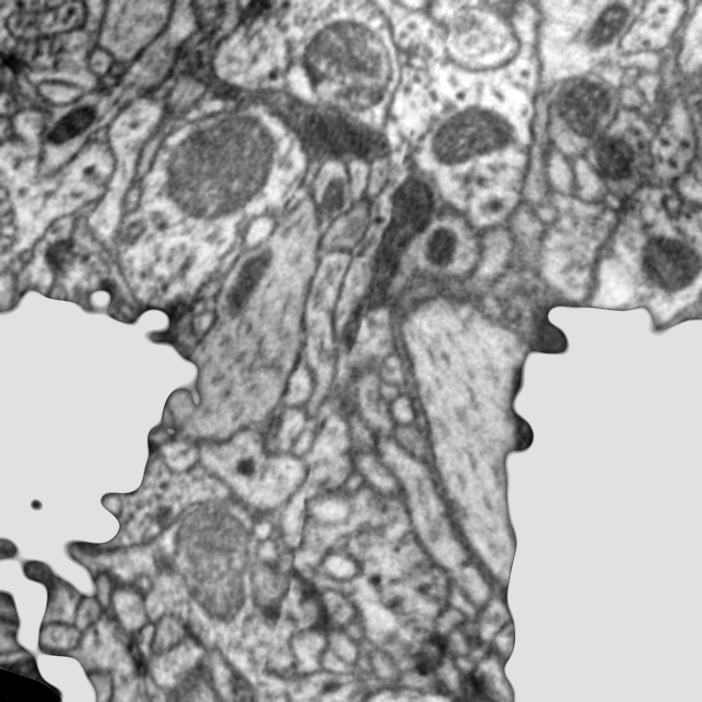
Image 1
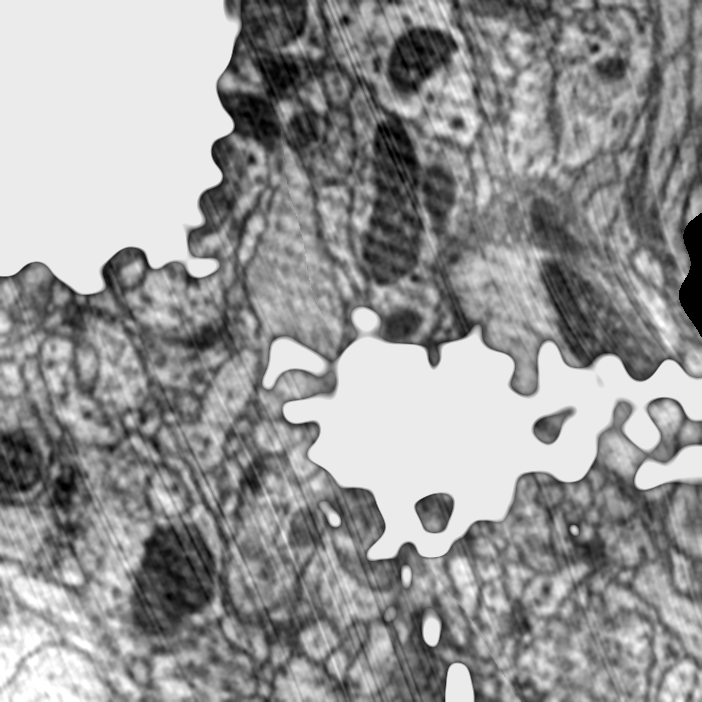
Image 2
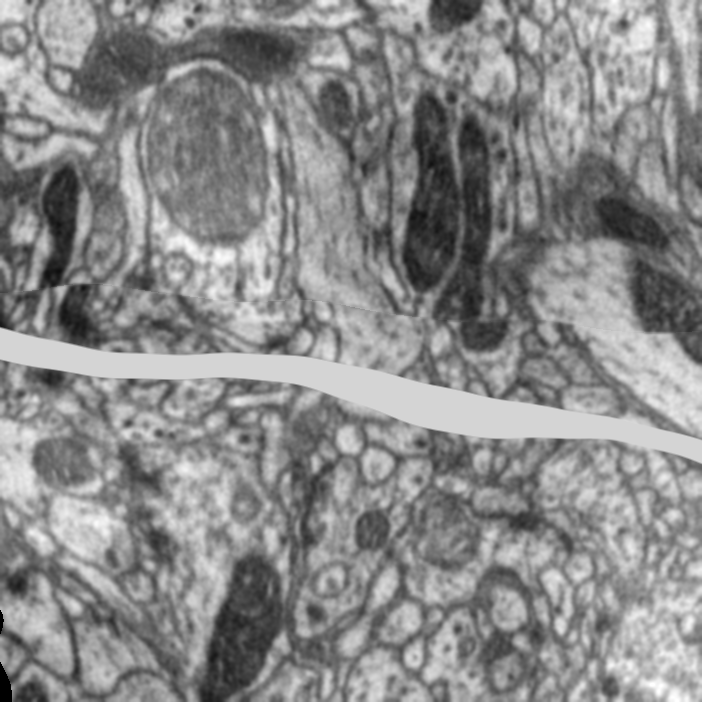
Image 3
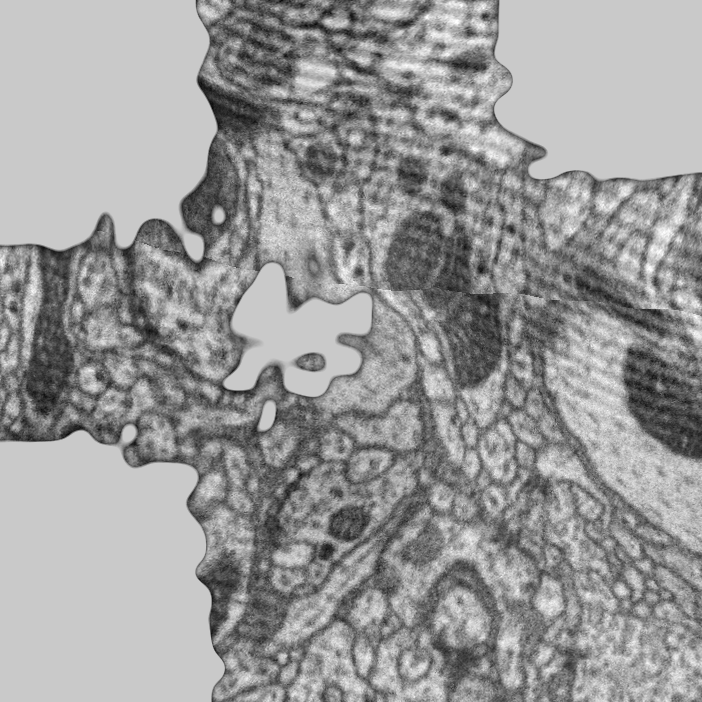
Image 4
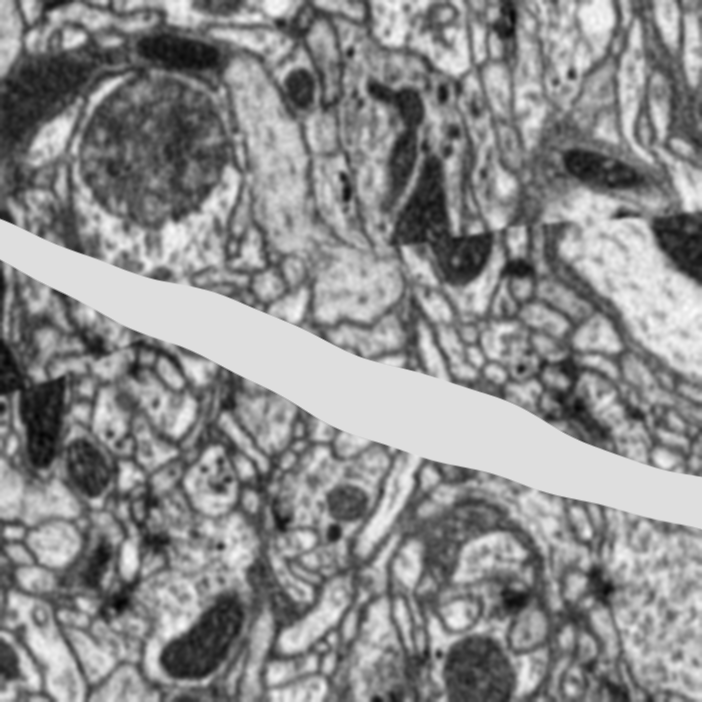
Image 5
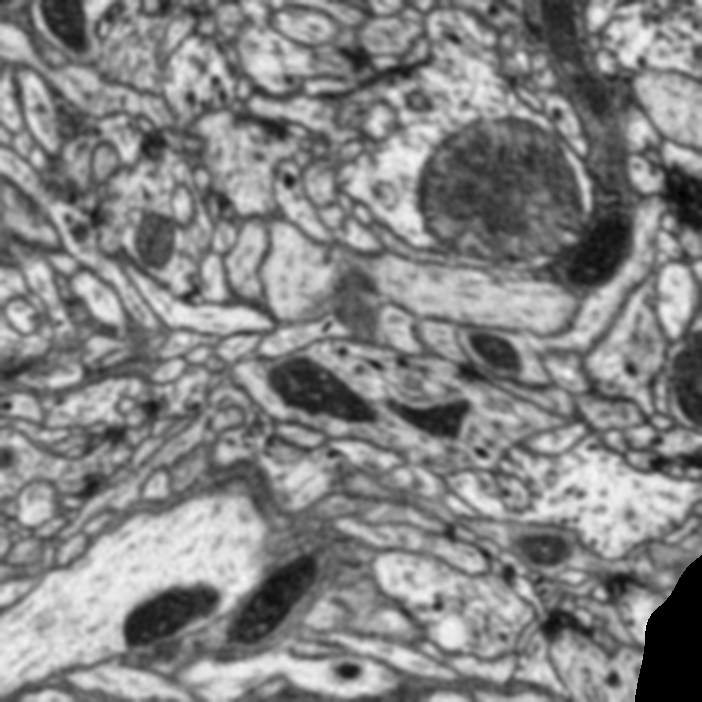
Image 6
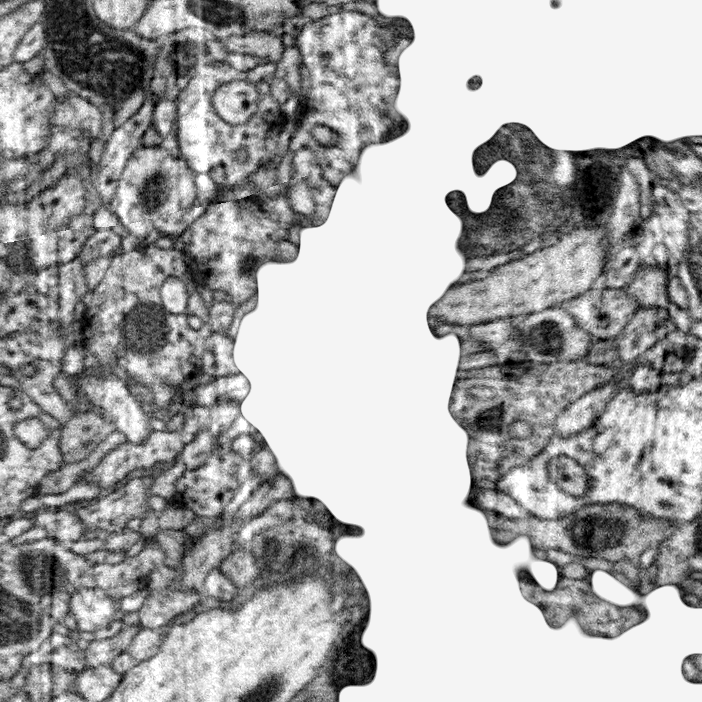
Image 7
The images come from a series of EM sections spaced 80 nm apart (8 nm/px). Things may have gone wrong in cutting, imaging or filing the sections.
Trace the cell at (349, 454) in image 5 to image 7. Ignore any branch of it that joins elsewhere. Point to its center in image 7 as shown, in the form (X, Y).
(221, 357)

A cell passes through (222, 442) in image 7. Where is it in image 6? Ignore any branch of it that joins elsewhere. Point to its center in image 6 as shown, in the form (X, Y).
(231, 349)

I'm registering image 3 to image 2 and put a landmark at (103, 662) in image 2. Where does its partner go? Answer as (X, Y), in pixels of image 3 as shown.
(195, 696)

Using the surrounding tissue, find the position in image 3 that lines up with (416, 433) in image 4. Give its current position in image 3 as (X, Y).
(419, 436)

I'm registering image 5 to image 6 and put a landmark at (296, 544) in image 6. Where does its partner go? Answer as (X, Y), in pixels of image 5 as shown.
(562, 182)

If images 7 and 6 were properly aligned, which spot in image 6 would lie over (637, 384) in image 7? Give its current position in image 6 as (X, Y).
(597, 450)

